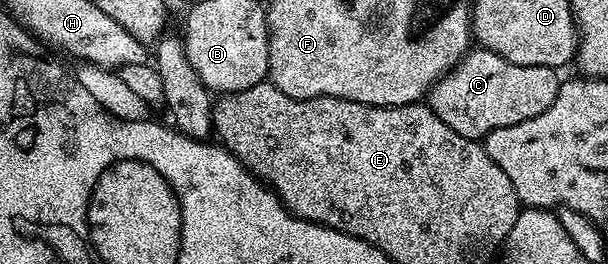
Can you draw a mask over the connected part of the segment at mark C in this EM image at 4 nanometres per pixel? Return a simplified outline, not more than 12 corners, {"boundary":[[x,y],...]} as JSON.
{"boundary":[[476,46],[435,80],[429,106],[453,133],[545,113],[554,67]]}

